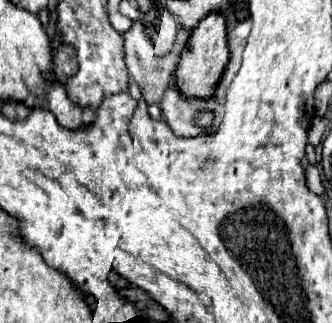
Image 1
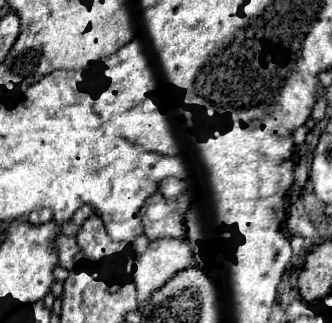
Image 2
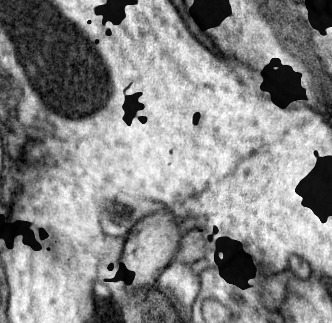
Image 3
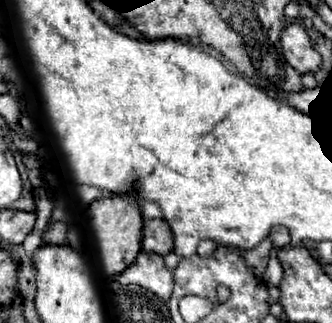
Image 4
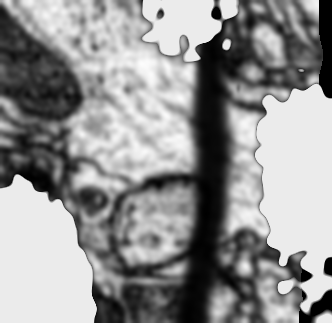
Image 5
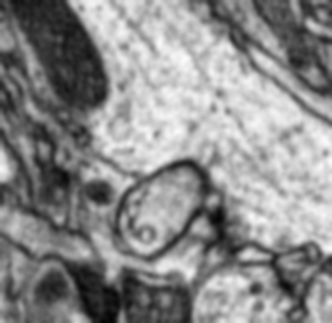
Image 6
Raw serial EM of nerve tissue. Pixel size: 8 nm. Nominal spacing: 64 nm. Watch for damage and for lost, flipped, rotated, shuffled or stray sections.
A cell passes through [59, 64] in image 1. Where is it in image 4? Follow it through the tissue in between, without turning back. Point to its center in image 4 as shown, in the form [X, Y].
[257, 258]

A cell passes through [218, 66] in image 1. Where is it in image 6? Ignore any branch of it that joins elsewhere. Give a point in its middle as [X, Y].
[171, 196]

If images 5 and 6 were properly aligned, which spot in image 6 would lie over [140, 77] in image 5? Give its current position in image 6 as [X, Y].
[170, 76]

